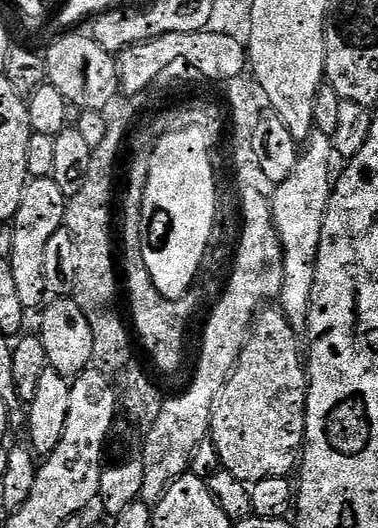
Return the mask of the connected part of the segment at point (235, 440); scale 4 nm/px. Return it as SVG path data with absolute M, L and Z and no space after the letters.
M266 308L261 311L254 319L254 325L250 331L249 338L246 339L242 355L238 357L237 365L230 371L227 383L218 396L218 400L211 412L211 424L209 430L209 441L214 444L216 452L219 454L221 469L232 472L236 480L247 484L255 484L269 478L285 478L295 473L296 467L300 462L300 455L304 449L306 440L306 387L308 385L308 366L304 361L304 346L298 343L300 334L293 330L292 324L285 318L281 308Z

